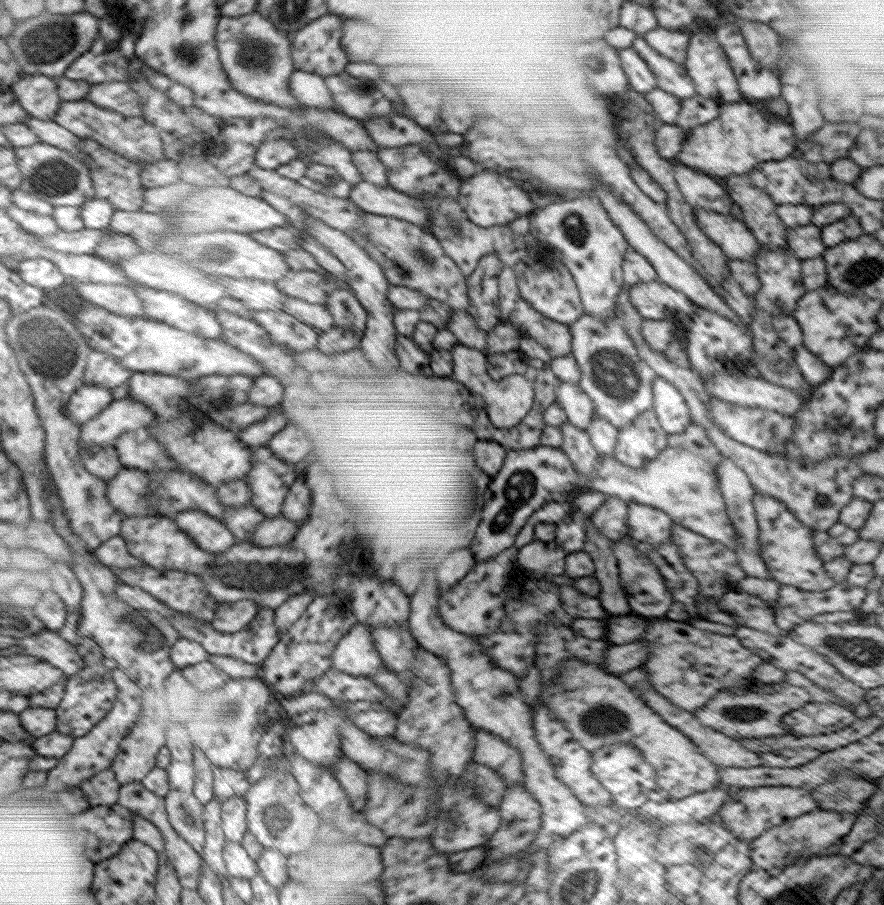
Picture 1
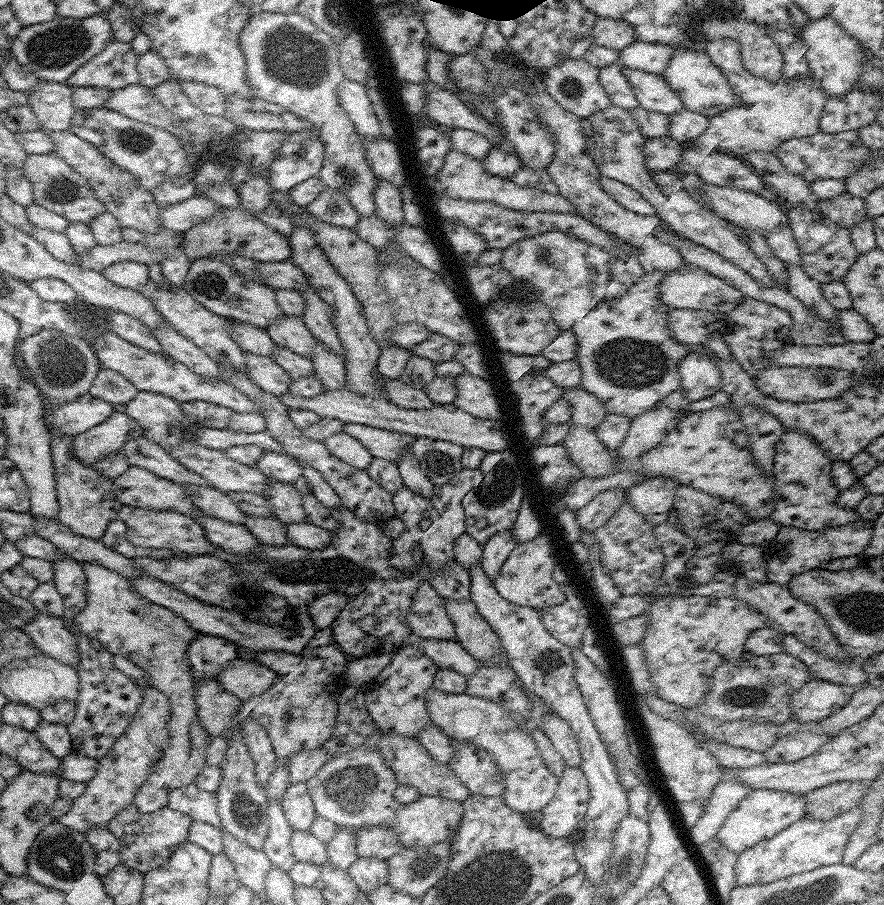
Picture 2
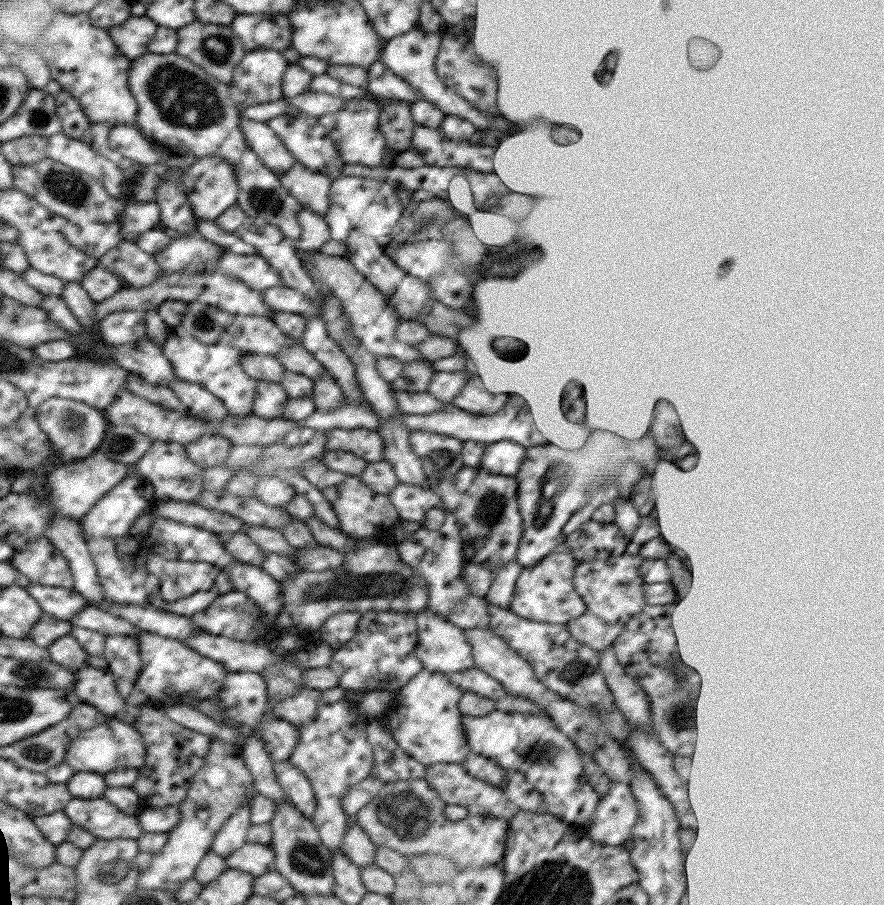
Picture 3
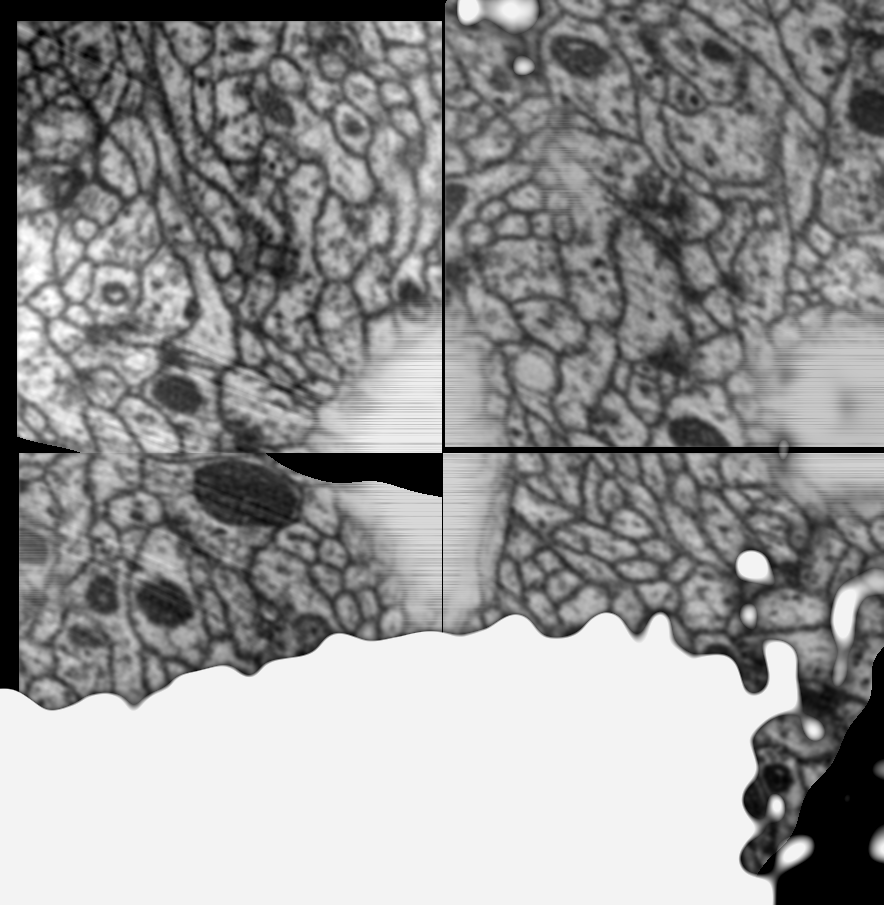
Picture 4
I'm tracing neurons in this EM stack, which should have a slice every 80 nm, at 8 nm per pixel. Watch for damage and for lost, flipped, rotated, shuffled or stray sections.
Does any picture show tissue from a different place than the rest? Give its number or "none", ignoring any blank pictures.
none

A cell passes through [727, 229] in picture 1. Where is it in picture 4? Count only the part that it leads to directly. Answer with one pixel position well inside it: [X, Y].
[130, 129]

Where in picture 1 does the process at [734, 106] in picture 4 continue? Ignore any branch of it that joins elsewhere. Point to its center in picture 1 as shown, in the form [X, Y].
[692, 662]

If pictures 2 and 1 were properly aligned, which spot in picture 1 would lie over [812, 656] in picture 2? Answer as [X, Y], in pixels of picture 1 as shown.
[821, 687]

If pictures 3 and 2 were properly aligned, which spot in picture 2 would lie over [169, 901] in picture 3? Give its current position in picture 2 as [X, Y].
[87, 852]

